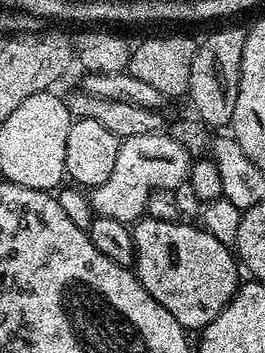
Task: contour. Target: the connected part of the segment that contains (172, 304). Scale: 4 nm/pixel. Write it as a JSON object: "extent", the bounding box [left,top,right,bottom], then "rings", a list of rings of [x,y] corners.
{"extent":[131,215,241,331],"rings":[[[148,215],[134,222],[131,229],[136,250],[133,272],[145,291],[149,291],[184,329],[202,331],[235,298],[241,284],[241,269],[236,254],[221,243],[221,239],[198,224],[183,224],[182,220],[162,222]]]}

